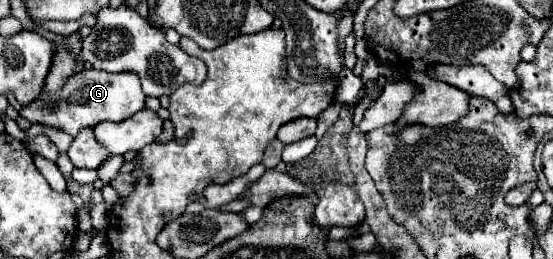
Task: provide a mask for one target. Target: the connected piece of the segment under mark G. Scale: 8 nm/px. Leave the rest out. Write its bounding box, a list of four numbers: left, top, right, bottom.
[18,69,146,137]

